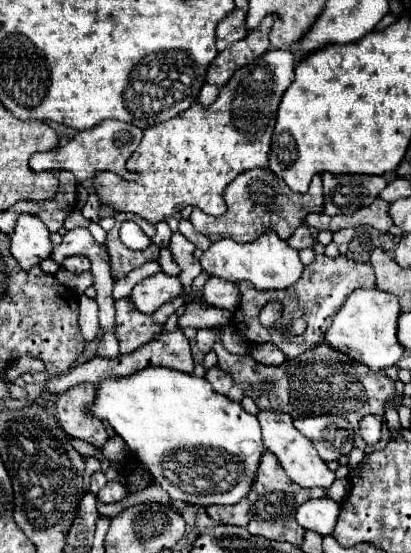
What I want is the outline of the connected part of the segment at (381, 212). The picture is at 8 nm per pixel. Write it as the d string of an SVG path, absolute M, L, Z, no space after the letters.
M377 198L373 204L361 208L361 222L351 218L351 226L353 224L369 224L381 232L387 232L393 226L393 218L389 216L389 204L381 198Z

